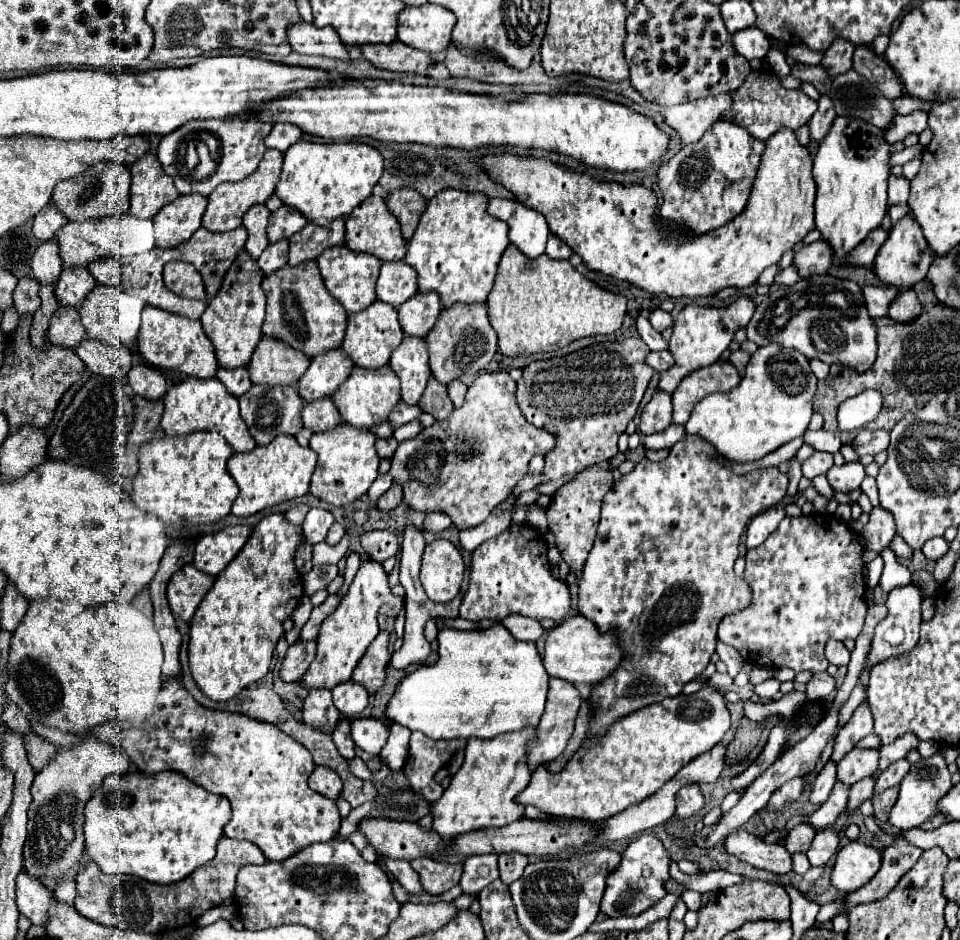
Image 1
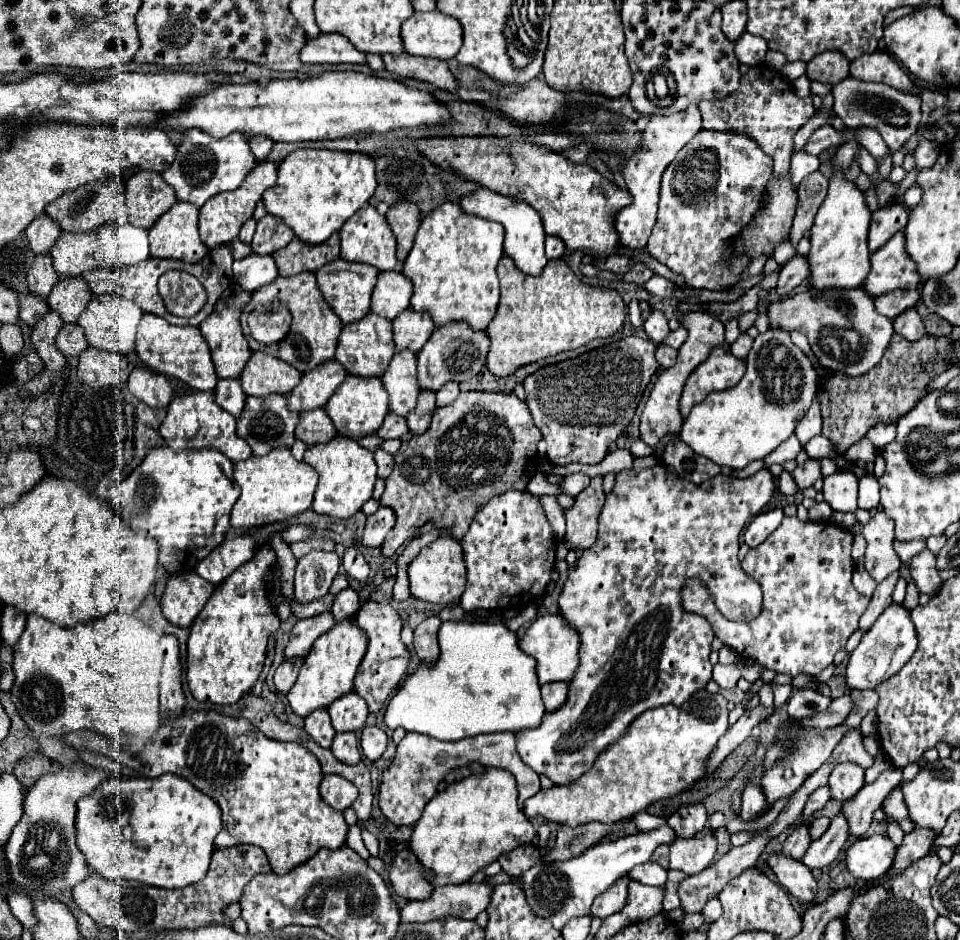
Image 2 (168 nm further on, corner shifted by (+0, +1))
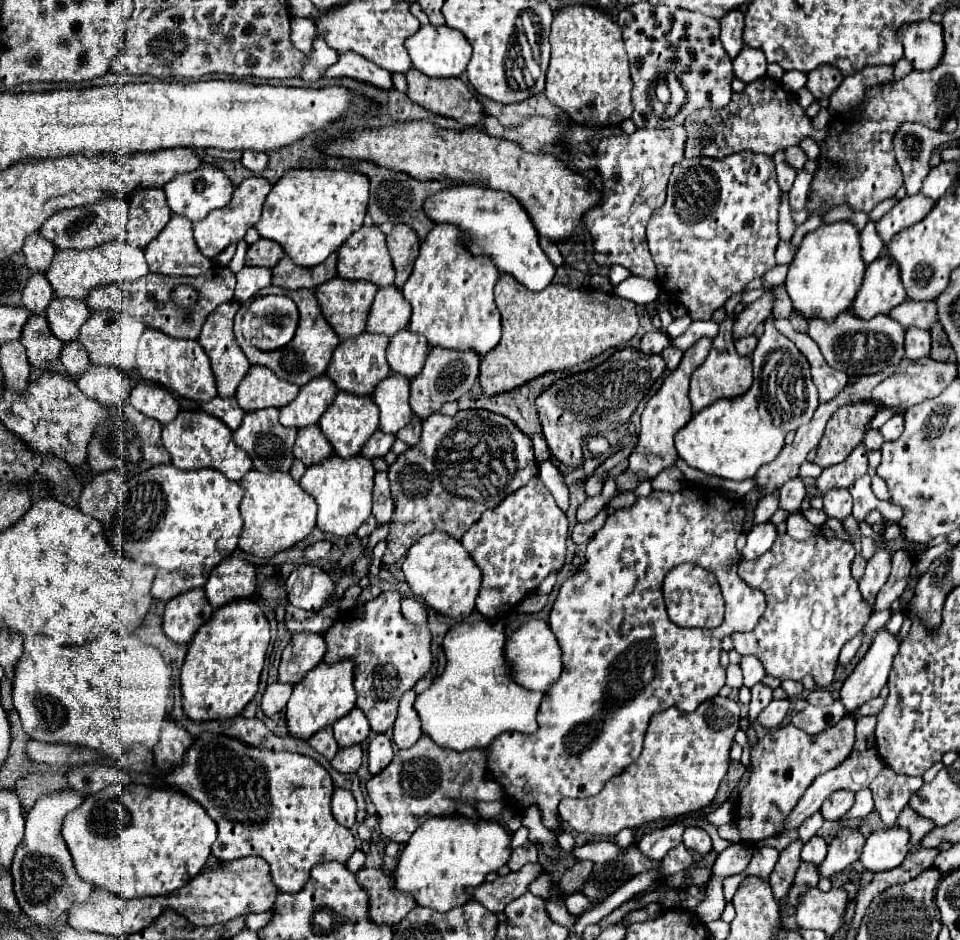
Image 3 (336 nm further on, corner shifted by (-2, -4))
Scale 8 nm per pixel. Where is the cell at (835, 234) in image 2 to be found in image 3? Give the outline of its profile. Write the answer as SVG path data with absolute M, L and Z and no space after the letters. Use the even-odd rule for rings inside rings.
M848 222L822 224L818 230L804 236L790 270L786 276L786 292L792 300L792 310L804 320L822 318L834 322L834 318L848 310L862 286L866 266L860 256L860 232Z

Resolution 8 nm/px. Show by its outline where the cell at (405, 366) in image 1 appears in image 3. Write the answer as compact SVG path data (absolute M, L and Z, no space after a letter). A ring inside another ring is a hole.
M390 374L376 386L372 394L378 410L380 410L380 430L386 434L396 434L402 430L410 418L412 408L408 404L410 398L410 380L398 374Z

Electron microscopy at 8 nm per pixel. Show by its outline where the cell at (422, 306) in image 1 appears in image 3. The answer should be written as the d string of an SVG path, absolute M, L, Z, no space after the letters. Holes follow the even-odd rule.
M404 328L394 338L390 338L386 358L388 358L392 372L412 380L414 376L420 374L428 352L430 352L430 348L426 344L426 338Z

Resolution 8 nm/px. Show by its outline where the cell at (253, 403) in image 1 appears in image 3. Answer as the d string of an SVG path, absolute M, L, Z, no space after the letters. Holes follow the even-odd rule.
M266 408L266 410L258 410L258 412L246 412L244 420L240 424L238 430L234 430L234 442L238 448L246 450L248 456L252 458L252 468L258 472L290 472L292 462L294 462L294 454L292 454L292 446L296 442L296 428L284 428L278 422L278 408Z

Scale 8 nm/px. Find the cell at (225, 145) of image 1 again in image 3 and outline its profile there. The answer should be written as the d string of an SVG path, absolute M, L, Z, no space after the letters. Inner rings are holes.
M202 162L202 166L198 170L194 170L194 172L174 176L164 186L164 194L166 194L166 200L168 200L168 206L170 206L172 214L186 216L190 222L198 222L198 220L206 218L212 210L226 206L230 202L230 198L232 198L232 192L234 192L234 186L224 176L224 172L218 170L216 166L206 164L206 162Z

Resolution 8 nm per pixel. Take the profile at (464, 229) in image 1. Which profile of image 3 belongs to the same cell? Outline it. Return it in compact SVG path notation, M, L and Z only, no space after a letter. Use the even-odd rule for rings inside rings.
M438 224L430 230L426 240L422 242L420 256L414 262L414 270L402 288L402 296L412 306L412 318L410 318L408 328L414 334L426 336L430 348L440 346L440 348L460 350L460 352L474 350L482 358L484 354L488 354L490 350L494 350L498 346L500 334L502 334L500 312L494 304L494 284L498 280L498 270L486 256L474 258L468 252L468 248L460 242L458 234L460 234L458 228L454 228L450 224Z

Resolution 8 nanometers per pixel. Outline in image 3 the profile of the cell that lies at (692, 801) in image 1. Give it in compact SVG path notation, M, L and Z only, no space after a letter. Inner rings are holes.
M698 826L686 828L686 832L684 832L684 846L688 850L694 850L694 852L702 854L702 856L706 856L706 854L710 854L714 850L708 832L704 828L698 828Z

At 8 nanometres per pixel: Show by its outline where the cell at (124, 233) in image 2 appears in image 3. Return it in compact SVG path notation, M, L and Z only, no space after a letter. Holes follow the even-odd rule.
M112 240L108 244L90 250L58 250L50 270L46 272L46 278L54 288L54 296L84 300L96 286L138 280L146 274L148 274L148 264L144 260L144 250L134 248L124 240Z

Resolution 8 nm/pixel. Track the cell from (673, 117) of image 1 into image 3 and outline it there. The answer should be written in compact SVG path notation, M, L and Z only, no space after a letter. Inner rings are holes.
M674 126L666 130L636 130L634 134L618 134L602 138L594 156L574 154L578 170L596 170L604 182L598 206L590 208L582 218L594 240L594 260L598 266L620 264L634 276L656 278L656 266L646 244L646 224L666 198L666 184L672 168L684 158L686 130Z

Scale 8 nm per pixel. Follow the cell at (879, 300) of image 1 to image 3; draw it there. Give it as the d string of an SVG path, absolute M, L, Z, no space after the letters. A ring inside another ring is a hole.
M906 300L890 312L890 318L900 322L904 328L916 326L916 328L922 328L922 330L930 330L932 324L938 320L936 302Z

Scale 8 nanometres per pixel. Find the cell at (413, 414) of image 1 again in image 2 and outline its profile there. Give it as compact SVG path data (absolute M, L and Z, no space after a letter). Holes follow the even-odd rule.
M392 413L386 415L382 427L376 431L376 435L382 437L382 439L402 437L404 433L408 433L408 425L404 425L404 417L396 417L396 415L392 415Z

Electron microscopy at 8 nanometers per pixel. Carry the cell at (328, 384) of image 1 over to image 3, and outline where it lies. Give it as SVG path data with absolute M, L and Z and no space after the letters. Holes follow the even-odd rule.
M318 376L300 388L300 394L280 410L280 424L286 428L304 428L318 424L320 416L334 402L338 390L328 376Z

